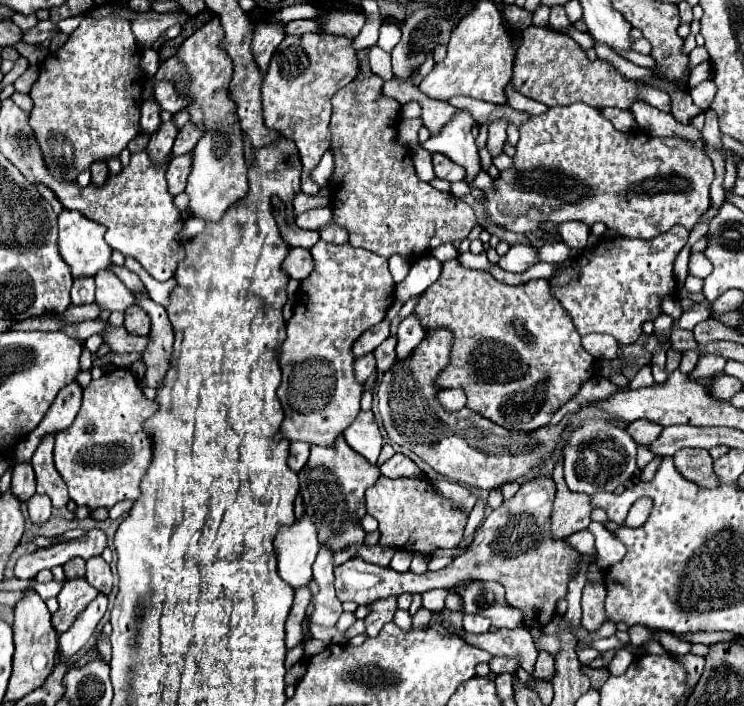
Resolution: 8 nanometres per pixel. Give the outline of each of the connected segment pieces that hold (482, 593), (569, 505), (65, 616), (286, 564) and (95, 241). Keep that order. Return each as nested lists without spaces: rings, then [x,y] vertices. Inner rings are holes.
[[[470,582],[460,598],[464,614],[486,616],[492,620],[494,628],[522,626],[520,610],[506,604],[504,588],[496,582]]]
[[[556,462],[552,478],[556,482],[556,500],[552,512],[552,536],[568,538],[570,534],[584,530],[590,526],[590,512],[592,502],[588,494],[574,494],[568,492],[564,478],[562,478],[562,462]]]
[[[66,580],[62,592],[58,594],[58,612],[52,614],[52,628],[58,634],[64,634],[70,624],[76,620],[80,612],[98,596],[96,588],[92,588],[86,580]]]
[[[302,516],[290,526],[282,526],[274,538],[278,572],[292,588],[300,588],[312,580],[312,564],[320,550],[318,528],[310,516]]]
[[[64,210],[58,216],[58,228],[60,228],[60,240],[58,240],[60,254],[66,260],[66,264],[70,266],[74,278],[76,276],[94,276],[96,272],[110,268],[110,264],[112,264],[112,260],[110,260],[112,248],[104,240],[104,234],[106,234],[104,226],[96,224],[94,220],[84,218],[80,212]]]

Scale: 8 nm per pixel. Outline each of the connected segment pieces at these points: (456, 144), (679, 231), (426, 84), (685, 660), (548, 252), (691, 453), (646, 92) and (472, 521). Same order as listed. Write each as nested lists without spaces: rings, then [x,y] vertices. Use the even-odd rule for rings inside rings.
[[[458,110],[438,134],[432,134],[426,142],[422,142],[422,148],[428,152],[442,152],[456,164],[466,168],[466,182],[470,182],[482,168],[480,168],[480,156],[478,148],[472,136],[474,118],[468,110]]]
[[[676,226],[652,240],[602,238],[594,248],[574,260],[580,268],[580,278],[562,288],[550,286],[550,290],[572,316],[580,336],[602,332],[622,344],[634,344],[642,334],[642,324],[662,314],[662,298],[676,292],[672,266],[688,236],[690,232],[684,226]]]
[[[480,2],[472,16],[464,18],[452,40],[448,42],[448,54],[444,62],[436,64],[434,70],[418,86],[426,96],[436,100],[448,100],[452,96],[472,96],[478,100],[490,100],[494,104],[506,104],[504,88],[512,80],[514,64],[514,42],[510,32],[502,26],[500,14],[494,2]]]
[[[686,654],[686,656],[678,656],[678,660],[684,664],[684,668],[688,672],[688,686],[694,688],[696,680],[702,676],[704,658],[702,656],[694,656],[694,654]]]
[[[548,242],[540,248],[542,262],[564,262],[570,248],[564,242]]]
[[[682,448],[680,452],[674,454],[674,466],[686,480],[690,480],[702,488],[720,486],[720,480],[714,474],[712,456],[708,454],[708,450]]]
[[[636,81],[636,86],[645,102],[666,113],[671,112],[671,99],[666,92],[639,81]]]
[[[478,499],[468,516],[463,538],[472,536],[474,532],[480,527],[482,521],[484,520],[485,508],[486,501],[483,499]]]

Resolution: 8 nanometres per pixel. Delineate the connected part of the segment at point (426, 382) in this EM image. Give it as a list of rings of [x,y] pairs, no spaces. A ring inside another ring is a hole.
[[[436,328],[424,336],[406,360],[396,360],[384,372],[378,386],[382,426],[392,442],[412,450],[436,472],[454,482],[476,486],[480,490],[500,488],[506,480],[516,480],[554,454],[556,438],[560,438],[566,420],[558,426],[544,426],[538,432],[512,432],[492,424],[470,408],[458,412],[444,410],[436,400],[436,378],[450,364],[452,342],[454,334],[450,330]]]

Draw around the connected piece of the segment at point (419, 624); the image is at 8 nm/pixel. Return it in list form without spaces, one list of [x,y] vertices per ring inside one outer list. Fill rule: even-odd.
[[[421,607],[414,615],[412,626],[413,629],[424,629],[428,627],[431,619],[431,611]]]

